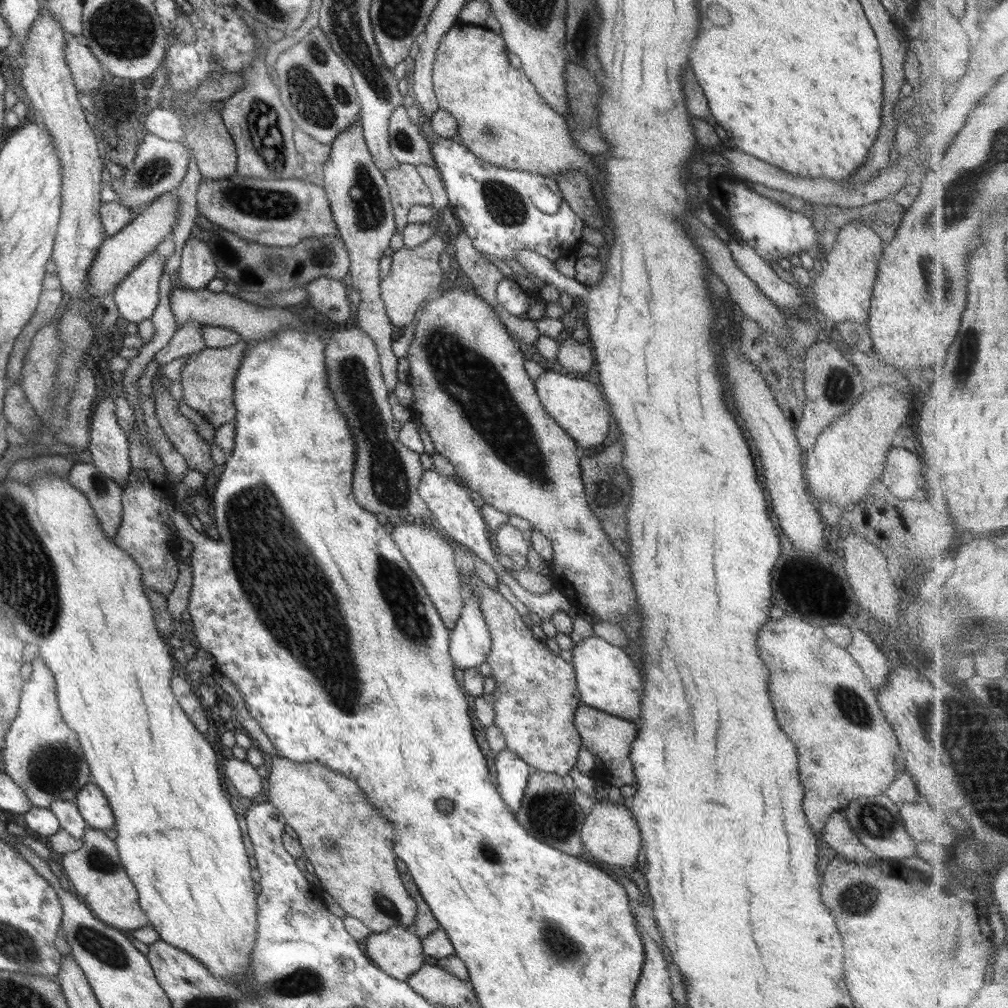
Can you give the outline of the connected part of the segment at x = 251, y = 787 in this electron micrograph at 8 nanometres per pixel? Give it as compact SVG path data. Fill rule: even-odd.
M228 754L226 767L222 771L226 784L244 798L254 798L263 790L262 777L256 772L256 768L247 760L238 760Z

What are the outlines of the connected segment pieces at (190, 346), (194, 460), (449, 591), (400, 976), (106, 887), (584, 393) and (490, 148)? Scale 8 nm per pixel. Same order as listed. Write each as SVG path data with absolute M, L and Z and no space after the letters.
M187 322L177 328L172 340L153 357L159 369L176 358L201 353L207 347L200 332L202 325L199 322Z
M156 377L152 382L152 391L158 421L176 452L186 459L189 468L204 476L210 474L215 465L210 453L211 444L198 434L195 425L179 411L178 401L170 395L167 382L161 386Z
M407 521L396 522L391 537L409 562L412 570L424 585L430 600L434 603L443 623L451 631L456 626L457 618L463 611L465 593L461 580L461 571L454 561L454 550L450 543L433 529Z
M394 925L387 931L371 933L366 946L369 959L384 974L396 980L406 982L425 964L426 954L421 939L409 927Z
M92 827L86 829L82 840L82 848L62 856L61 867L69 878L72 891L109 927L119 931L135 931L149 926L148 917L139 906L140 897L135 885L128 879L128 874L121 864L115 841L110 840L104 831Z
M547 370L536 382L533 382L542 407L581 449L581 452L593 451L601 444L610 432L609 405L594 384L574 376L570 378L560 373Z
M460 22L453 25L445 32L445 34L446 38L444 38L439 44L433 62L433 89L436 98L438 99L439 108L446 112L450 112L450 114L452 114L457 120L457 132L461 140L460 142L466 146L470 152L473 152L475 156L479 157L482 161L488 162L490 165L496 167L521 170L522 172L529 172L539 176L548 176L550 178L556 178L559 174L564 174L569 170L580 170L585 172L589 178L592 178L592 180L600 182L601 172L598 169L598 166L594 164L594 160L592 160L590 156L591 154L585 153L573 139L567 123L568 120L566 120L565 117L560 116L557 112L554 112L554 110L550 108L550 105L546 104L546 101L538 94L532 81L526 76L526 73L522 68L512 66L508 60L508 48L502 36L493 33L485 27L467 25Z

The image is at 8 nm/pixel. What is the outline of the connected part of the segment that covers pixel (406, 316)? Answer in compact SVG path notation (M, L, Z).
M439 233L434 234L424 244L414 248L402 247L394 252L391 269L381 279L381 299L384 301L387 315L391 323L398 328L407 327L409 323L419 316L429 297L438 295L447 281L447 275L440 267L440 254L444 252L447 244Z

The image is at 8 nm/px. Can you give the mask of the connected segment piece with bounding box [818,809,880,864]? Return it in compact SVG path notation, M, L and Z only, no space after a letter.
M846 809L833 812L820 834L819 840L824 840L832 850L842 854L848 863L872 864L880 860L860 844L848 820Z

